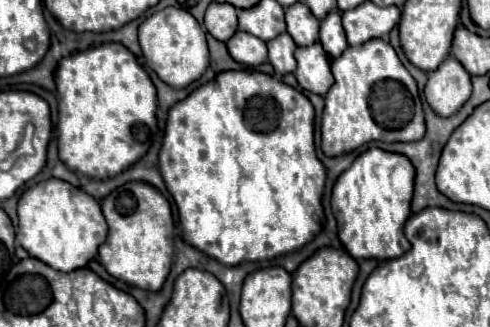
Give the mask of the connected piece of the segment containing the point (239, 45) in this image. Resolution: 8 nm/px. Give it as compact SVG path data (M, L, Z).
M238 30L228 42L228 52L230 56L238 62L238 64L246 64L246 66L260 66L266 62L266 42Z

